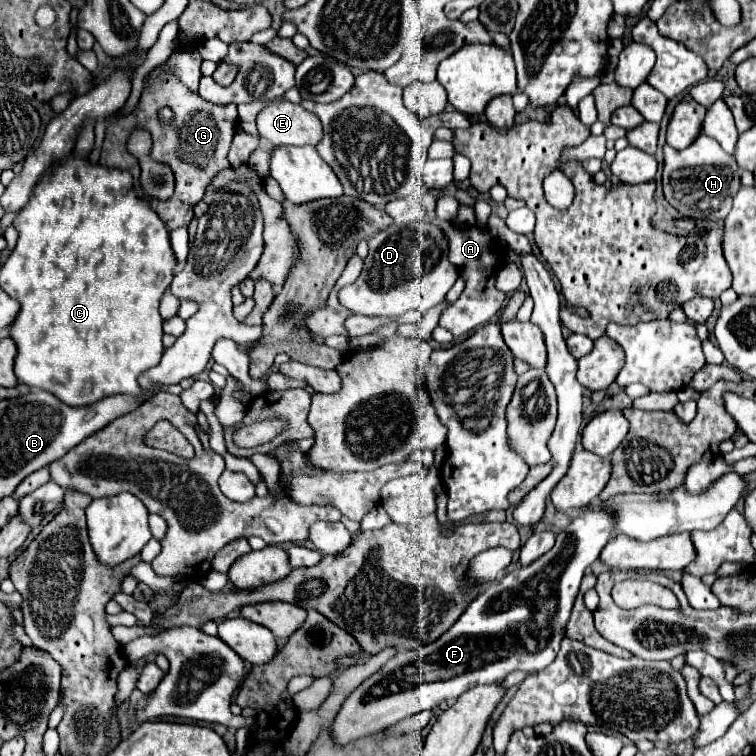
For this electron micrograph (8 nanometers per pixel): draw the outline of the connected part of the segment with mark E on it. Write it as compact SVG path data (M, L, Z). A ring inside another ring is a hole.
M280 99L272 101L258 115L258 133L274 147L318 145L322 139L322 123L302 105Z

